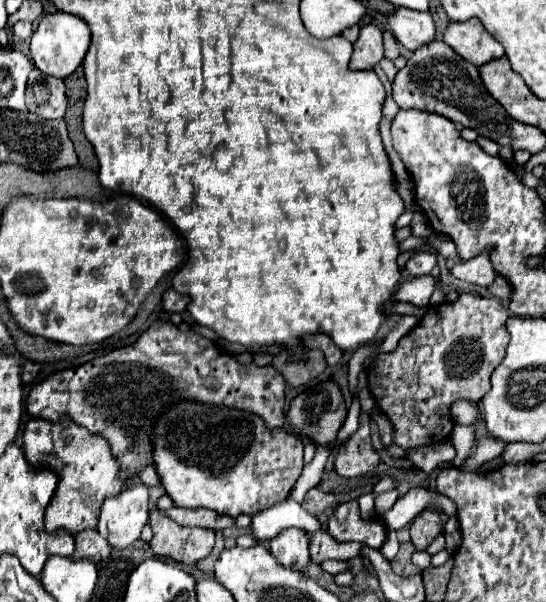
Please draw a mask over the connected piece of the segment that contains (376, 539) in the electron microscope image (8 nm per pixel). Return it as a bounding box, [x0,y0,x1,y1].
[328,500,386,548]

